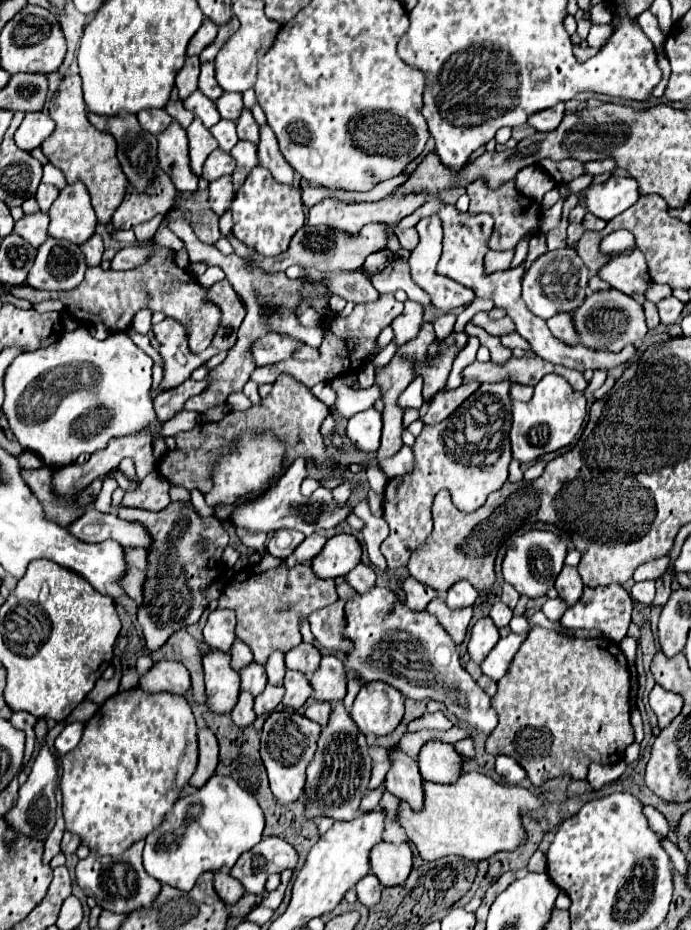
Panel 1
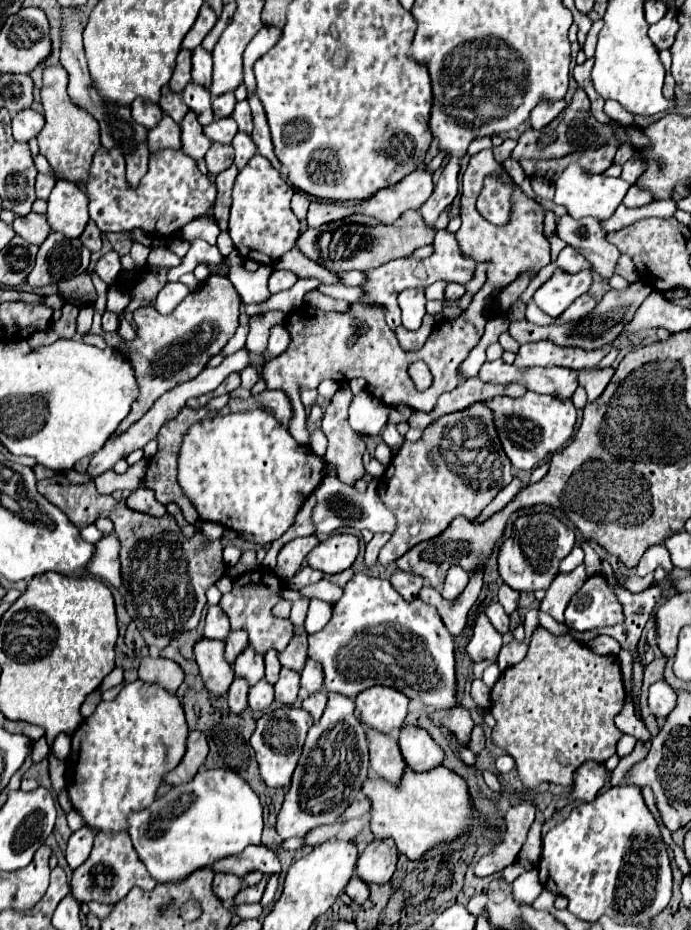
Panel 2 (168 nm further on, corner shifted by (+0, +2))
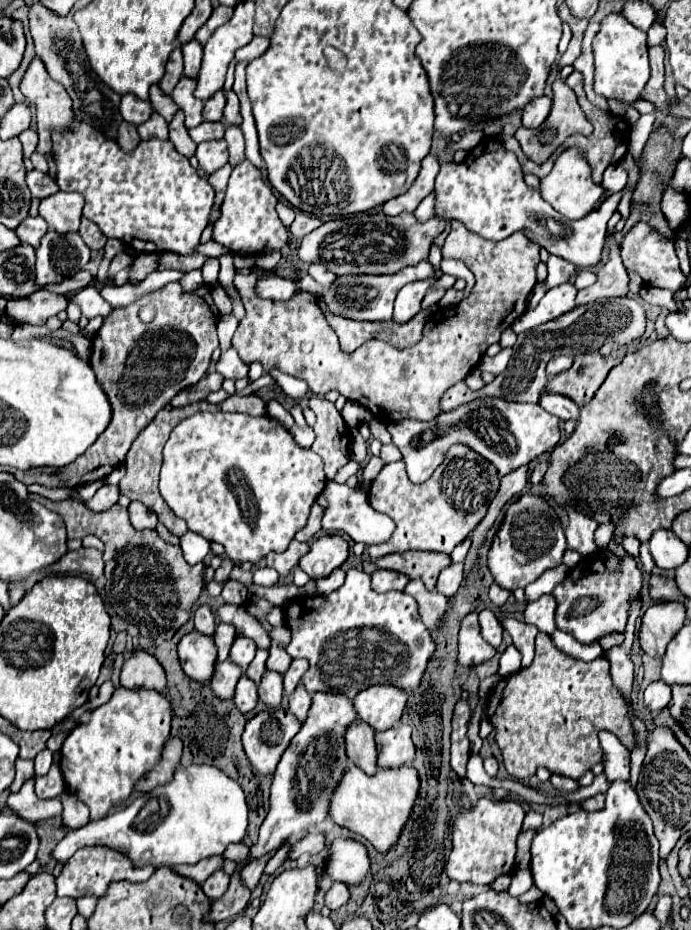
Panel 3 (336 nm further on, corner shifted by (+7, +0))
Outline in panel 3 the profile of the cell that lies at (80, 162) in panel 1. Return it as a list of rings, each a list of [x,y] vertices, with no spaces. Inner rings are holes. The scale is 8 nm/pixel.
[[[33,57],[33,61],[29,63],[21,83],[19,83],[21,93],[25,95],[25,99],[29,103],[35,105],[35,113],[37,113],[37,133],[39,133],[39,145],[37,145],[37,153],[41,155],[49,155],[51,157],[51,131],[53,129],[65,129],[67,125],[73,123],[75,115],[71,109],[71,97],[67,95],[65,87],[61,83],[57,83],[55,79],[49,77],[43,61],[39,57]]]

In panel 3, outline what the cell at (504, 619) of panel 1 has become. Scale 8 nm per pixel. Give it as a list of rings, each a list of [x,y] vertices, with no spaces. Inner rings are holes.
[[[483,609],[479,613],[479,623],[481,623],[481,633],[485,637],[487,643],[491,643],[495,649],[501,645],[501,635],[503,635],[503,627],[497,621],[497,617],[493,615],[491,609]]]

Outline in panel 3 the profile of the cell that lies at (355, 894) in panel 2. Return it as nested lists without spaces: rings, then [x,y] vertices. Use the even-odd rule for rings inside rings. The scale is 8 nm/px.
[[[333,883],[329,887],[329,891],[325,893],[325,905],[333,911],[339,909],[341,905],[345,905],[349,901],[349,891],[345,887],[345,883]]]

